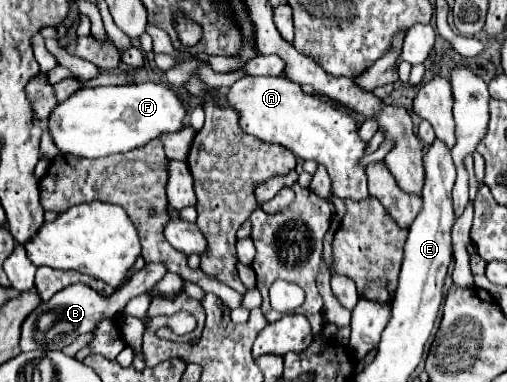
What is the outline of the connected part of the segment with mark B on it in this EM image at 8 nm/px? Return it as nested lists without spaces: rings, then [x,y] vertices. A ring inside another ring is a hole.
[[[147,264],[143,266],[139,272],[135,272],[131,276],[131,280],[127,280],[119,290],[115,290],[111,296],[101,296],[97,294],[93,288],[83,286],[83,284],[75,284],[75,286],[67,286],[63,290],[59,290],[51,300],[41,302],[35,312],[31,312],[23,326],[21,326],[21,352],[31,352],[31,350],[63,350],[65,346],[69,346],[79,334],[87,334],[93,332],[97,328],[99,322],[103,320],[113,320],[119,318],[123,314],[125,304],[145,292],[151,292],[151,288],[165,276],[167,268],[163,268],[163,264]],[[43,314],[51,314],[51,324],[41,330],[39,328],[39,320]]]

